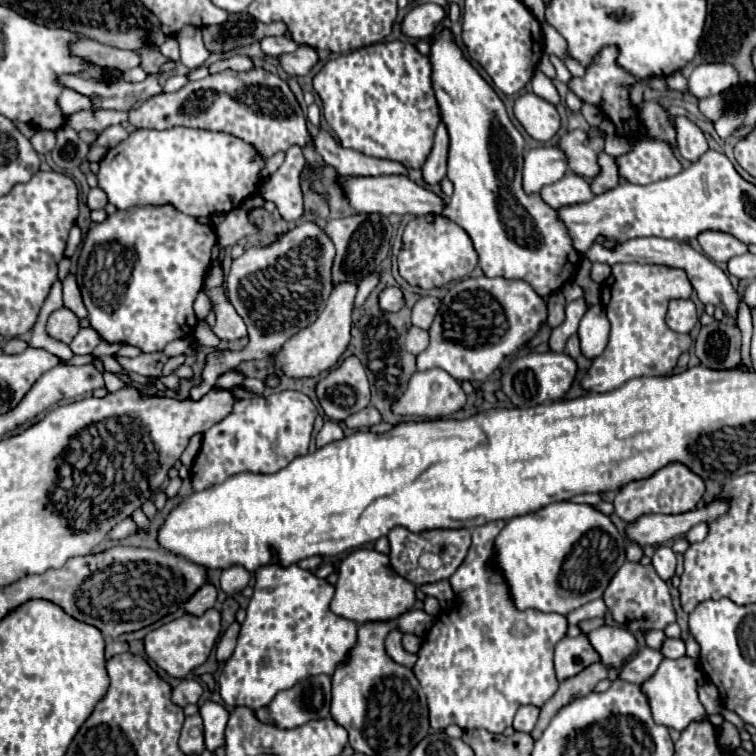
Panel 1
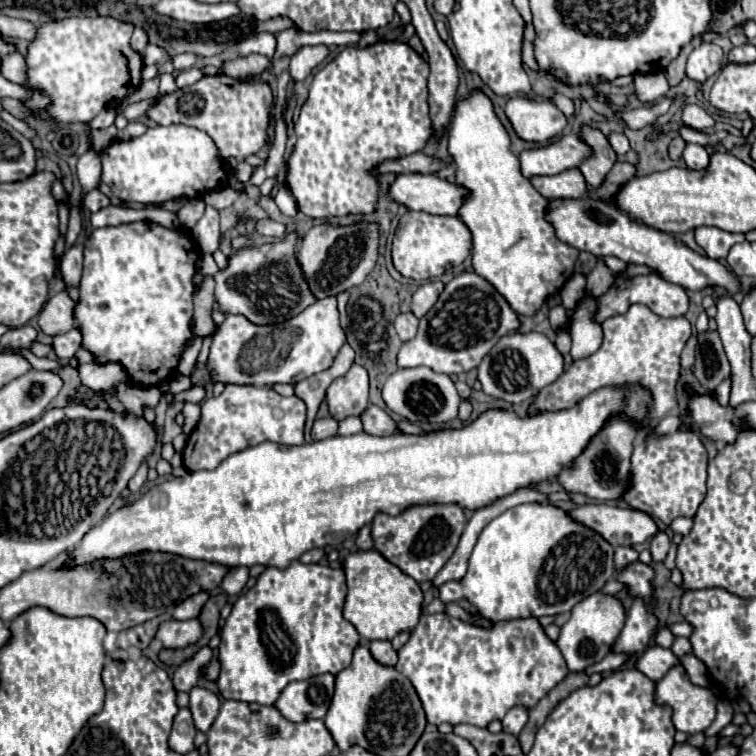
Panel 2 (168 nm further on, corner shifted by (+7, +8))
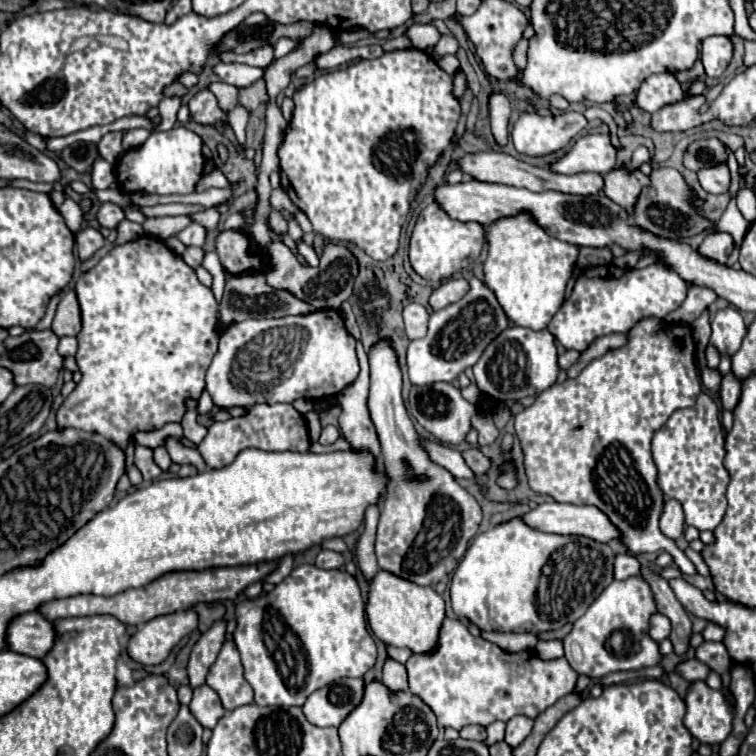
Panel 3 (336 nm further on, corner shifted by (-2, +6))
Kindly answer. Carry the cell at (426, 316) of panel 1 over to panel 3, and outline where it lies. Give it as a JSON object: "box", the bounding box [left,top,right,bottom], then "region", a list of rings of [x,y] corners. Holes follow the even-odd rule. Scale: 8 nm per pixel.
{"box":[430,278,468,310],"region":[[[456,278],[456,280],[446,280],[442,282],[430,296],[430,306],[432,310],[440,310],[452,302],[456,302],[458,298],[462,298],[462,294],[466,294],[468,290],[468,282],[464,278]]]}

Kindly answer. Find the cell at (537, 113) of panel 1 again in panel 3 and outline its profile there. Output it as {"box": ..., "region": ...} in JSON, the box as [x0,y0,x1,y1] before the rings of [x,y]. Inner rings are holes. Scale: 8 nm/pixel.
{"box":[512,110,586,156],"region":[[[572,110],[552,116],[524,112],[512,126],[512,140],[520,154],[544,156],[562,150],[586,124],[586,118]]]}

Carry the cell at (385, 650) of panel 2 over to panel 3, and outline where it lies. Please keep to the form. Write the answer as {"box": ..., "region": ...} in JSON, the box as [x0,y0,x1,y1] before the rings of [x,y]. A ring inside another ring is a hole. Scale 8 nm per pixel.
{"box":[382,658,408,690],"region":[[[386,658],[384,668],[382,668],[382,682],[390,688],[390,690],[406,690],[408,688],[408,678],[406,678],[406,666]]]}

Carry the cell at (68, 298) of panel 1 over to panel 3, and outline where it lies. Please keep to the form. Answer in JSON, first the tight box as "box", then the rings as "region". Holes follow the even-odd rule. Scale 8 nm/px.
{"box":[76,228,104,260],"region":[[[84,228],[76,234],[76,244],[78,244],[78,258],[90,260],[104,246],[104,238],[98,230]]]}

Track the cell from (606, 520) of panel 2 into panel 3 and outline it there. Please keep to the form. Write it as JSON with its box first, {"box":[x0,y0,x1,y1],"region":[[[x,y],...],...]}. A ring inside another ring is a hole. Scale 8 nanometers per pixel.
{"box":[522,502,622,542],"region":[[[544,502],[522,518],[526,518],[526,524],[552,534],[578,534],[598,542],[622,538],[622,532],[596,506]]]}

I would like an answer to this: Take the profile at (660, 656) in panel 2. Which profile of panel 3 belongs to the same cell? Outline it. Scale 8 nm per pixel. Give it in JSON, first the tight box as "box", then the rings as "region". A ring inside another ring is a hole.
{"box":[676,658,710,682],"region":[[[690,658],[690,660],[682,660],[682,662],[676,666],[676,672],[678,672],[686,682],[694,682],[694,680],[706,680],[710,668],[708,668],[706,664],[702,664],[700,660]]]}

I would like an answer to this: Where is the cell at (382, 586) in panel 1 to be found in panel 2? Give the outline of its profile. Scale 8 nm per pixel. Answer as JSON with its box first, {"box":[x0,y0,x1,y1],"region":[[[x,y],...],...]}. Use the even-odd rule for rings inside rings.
{"box":[343,550,423,640],"region":[[[377,550],[353,552],[345,560],[347,598],[343,616],[355,626],[365,640],[393,640],[397,632],[411,632],[417,626],[423,608],[423,592],[419,584],[387,562]]]}

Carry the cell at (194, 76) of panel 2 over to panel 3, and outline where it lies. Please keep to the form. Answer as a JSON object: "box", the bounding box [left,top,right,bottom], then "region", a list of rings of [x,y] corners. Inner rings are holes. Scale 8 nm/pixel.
{"box":[208,82,238,110],"region":[[[212,82],[212,84],[208,84],[208,90],[218,94],[220,108],[224,108],[224,110],[232,110],[238,104],[238,88],[236,86],[230,86],[226,82]]]}

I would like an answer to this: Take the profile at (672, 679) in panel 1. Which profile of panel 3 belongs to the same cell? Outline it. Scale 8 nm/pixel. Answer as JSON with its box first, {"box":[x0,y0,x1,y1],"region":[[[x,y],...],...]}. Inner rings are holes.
{"box":[684,680,732,744],"region":[[[698,680],[694,684],[690,684],[690,688],[686,690],[686,716],[684,716],[684,726],[690,730],[690,734],[694,738],[698,738],[702,744],[720,744],[726,740],[726,736],[732,730],[732,706],[726,700],[726,696],[722,696],[720,690],[712,690],[706,682]]]}

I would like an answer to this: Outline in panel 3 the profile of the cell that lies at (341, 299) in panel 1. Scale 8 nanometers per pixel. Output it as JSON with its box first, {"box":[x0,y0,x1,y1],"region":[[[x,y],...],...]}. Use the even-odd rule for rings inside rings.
{"box":[206,310,358,408],"region":[[[318,310],[306,316],[284,316],[270,320],[244,320],[224,328],[218,352],[206,372],[206,388],[218,408],[252,406],[254,402],[294,402],[306,398],[320,402],[340,394],[358,376],[356,342],[348,334],[338,310]]]}

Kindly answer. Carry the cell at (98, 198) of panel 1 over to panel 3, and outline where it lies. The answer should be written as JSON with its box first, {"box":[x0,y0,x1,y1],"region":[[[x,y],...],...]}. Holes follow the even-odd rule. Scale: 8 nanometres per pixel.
{"box":[98,202,124,228],"region":[[[104,202],[98,208],[98,222],[104,228],[116,228],[124,220],[124,210],[118,204]]]}

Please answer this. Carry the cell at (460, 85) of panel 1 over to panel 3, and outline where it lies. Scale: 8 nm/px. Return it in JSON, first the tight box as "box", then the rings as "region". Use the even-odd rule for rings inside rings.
{"box":[484,212,578,330],"region":[[[530,212],[494,220],[486,228],[486,242],[488,258],[484,262],[484,282],[496,294],[510,322],[532,330],[546,328],[564,302],[566,286],[578,260],[578,246],[548,236]]]}

